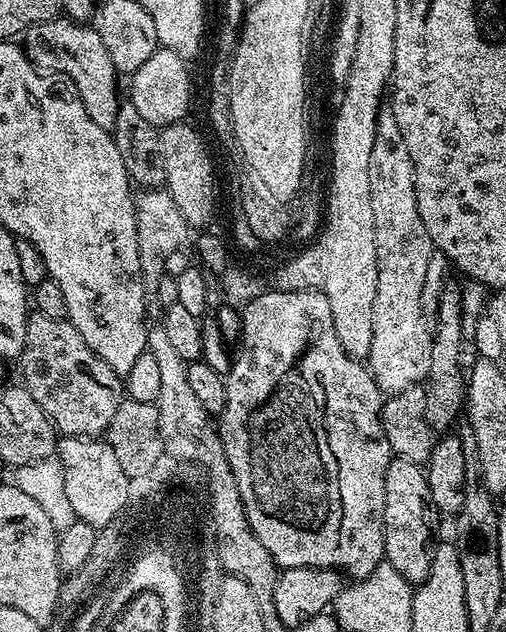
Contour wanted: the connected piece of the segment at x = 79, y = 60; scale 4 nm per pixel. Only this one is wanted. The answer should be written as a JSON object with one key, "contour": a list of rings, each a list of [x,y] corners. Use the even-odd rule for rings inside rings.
{"contour":[[[56,18],[42,25],[37,35],[47,43],[49,51],[55,55],[60,64],[62,75],[75,83],[77,94],[89,110],[89,118],[97,122],[97,126],[111,130],[117,122],[117,110],[121,103],[119,97],[120,73],[115,71],[113,58],[109,58],[109,50],[105,50],[105,42],[101,42],[98,27],[80,26],[66,18]],[[91,27],[91,28],[87,28]]]}

